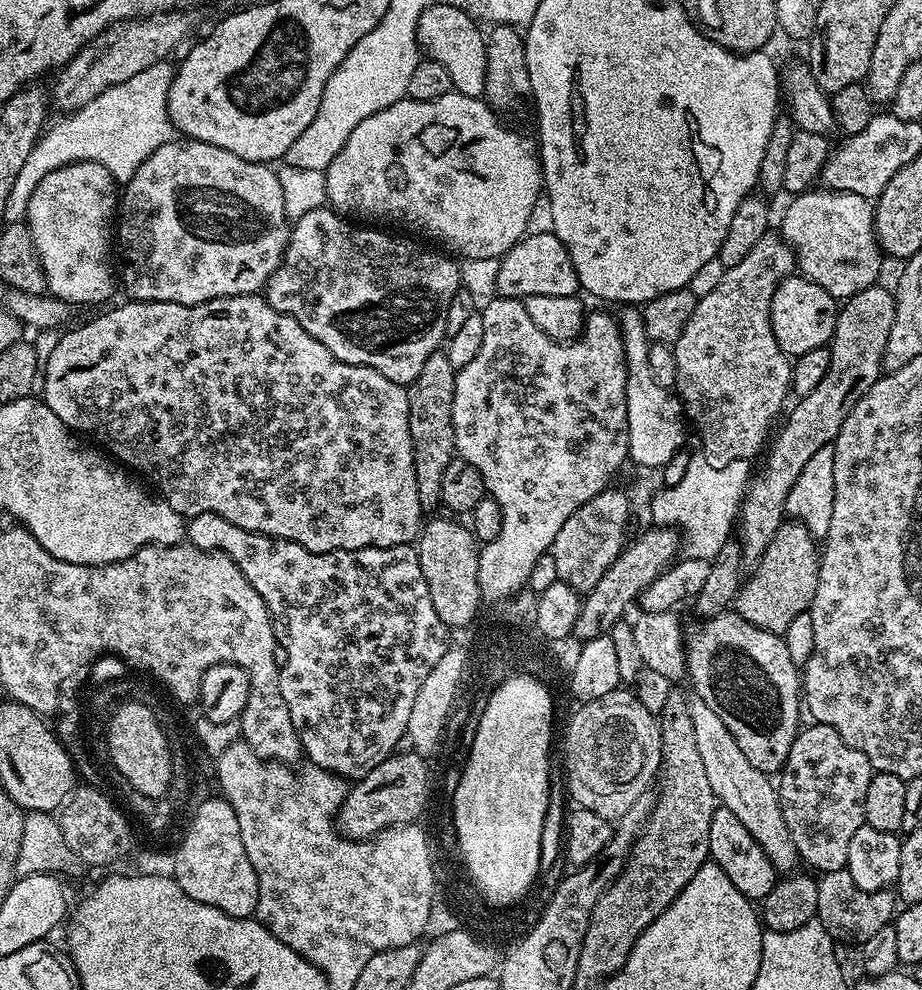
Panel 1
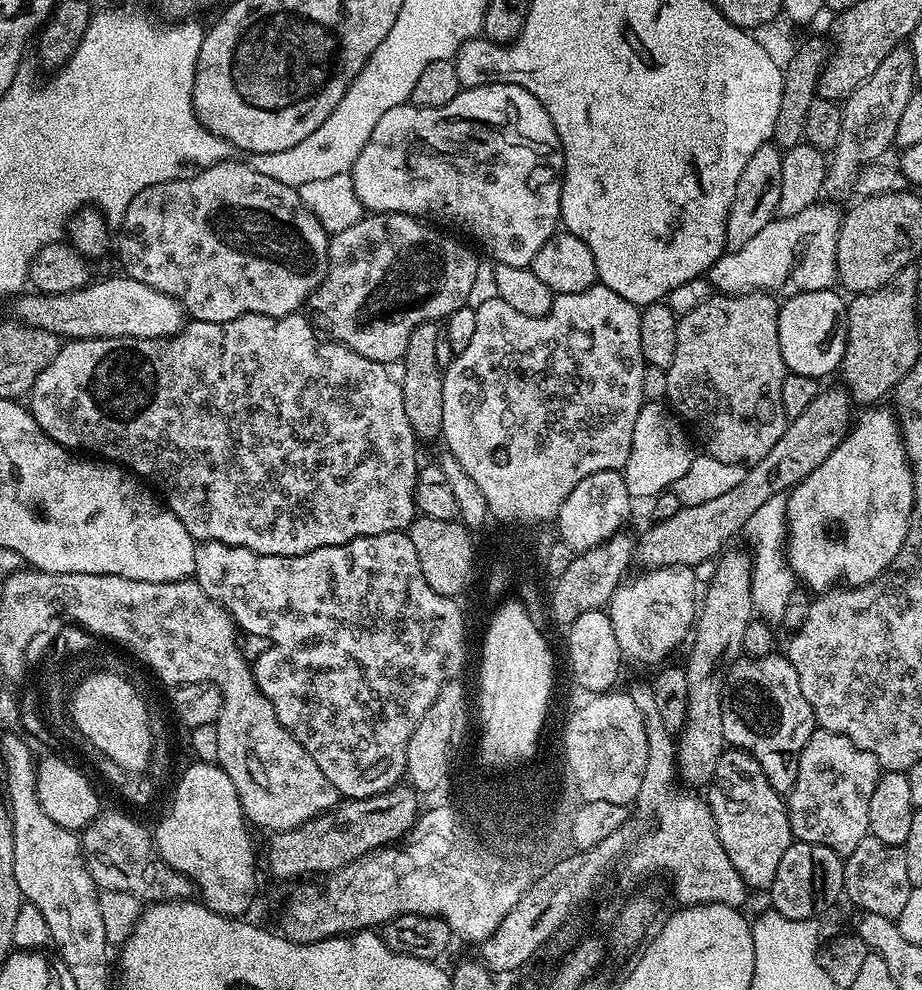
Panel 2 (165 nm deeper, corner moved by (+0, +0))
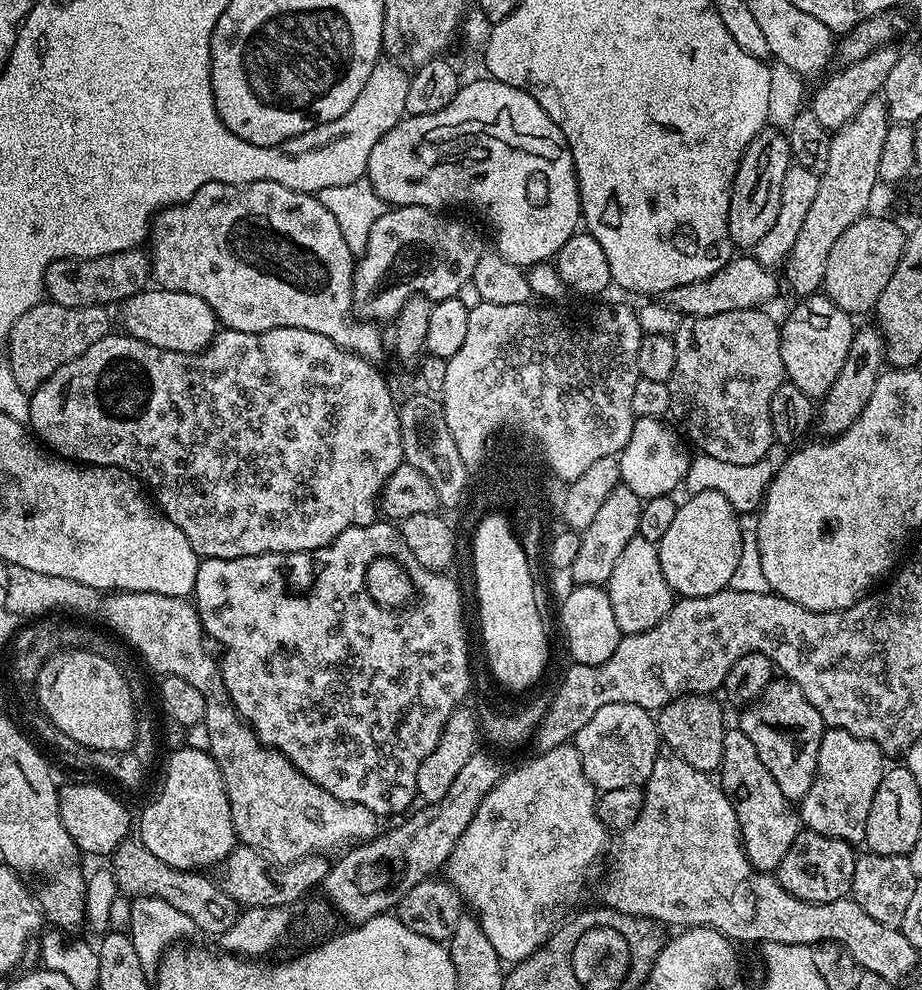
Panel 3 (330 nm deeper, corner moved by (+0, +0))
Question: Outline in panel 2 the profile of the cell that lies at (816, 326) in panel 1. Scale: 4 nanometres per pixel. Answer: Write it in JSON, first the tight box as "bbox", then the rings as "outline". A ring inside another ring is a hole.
{"bbox":[778,288,848,380],"outline":[[[827,288],[826,290],[814,290],[813,292],[800,292],[797,296],[787,297],[779,305],[778,314],[778,342],[782,350],[782,362],[788,372],[794,374],[806,374],[810,378],[820,380],[839,369],[844,351],[846,350],[846,334],[848,333],[848,314],[846,300],[839,291]]]}

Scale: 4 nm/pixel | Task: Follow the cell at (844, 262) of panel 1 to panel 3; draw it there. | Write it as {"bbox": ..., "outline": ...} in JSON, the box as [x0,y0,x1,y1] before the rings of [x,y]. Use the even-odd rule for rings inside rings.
{"bbox":[662,254,776,317],"outline":[[[740,254],[729,260],[726,267],[715,272],[710,278],[686,286],[678,286],[674,290],[663,293],[662,300],[674,310],[678,310],[681,317],[713,316],[739,308],[760,308],[767,300],[775,298],[776,276],[775,271],[761,266],[755,255]]]}

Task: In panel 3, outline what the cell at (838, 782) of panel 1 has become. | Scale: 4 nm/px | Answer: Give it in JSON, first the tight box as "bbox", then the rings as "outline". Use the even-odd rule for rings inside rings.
{"bbox":[798,728,886,846],"outline":[[[828,728],[818,750],[818,766],[814,774],[814,782],[798,804],[801,825],[809,832],[817,832],[835,840],[844,840],[853,846],[863,845],[866,818],[870,818],[870,802],[874,802],[874,790],[878,790],[878,782],[882,782],[886,771],[884,760],[886,760],[885,753],[881,752],[880,747],[874,742],[866,738],[858,738],[846,730]]]}

